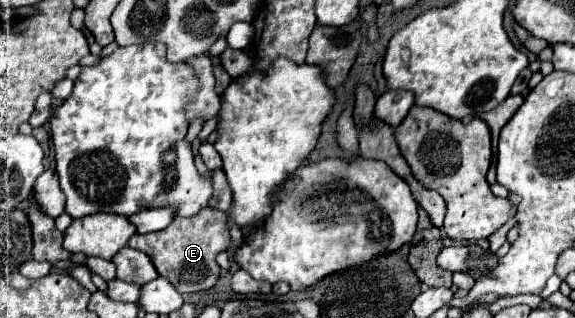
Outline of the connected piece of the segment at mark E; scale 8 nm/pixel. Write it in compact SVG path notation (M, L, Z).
M214 207L202 209L202 213L188 217L188 219L174 219L166 229L146 235L132 235L128 241L130 247L144 251L160 277L166 277L174 289L180 293L196 293L204 291L216 285L220 277L220 267L216 263L216 255L220 251L226 251L230 245L230 229L226 215Z

